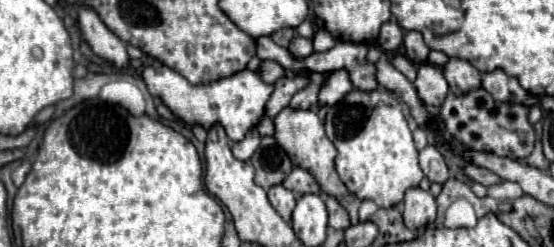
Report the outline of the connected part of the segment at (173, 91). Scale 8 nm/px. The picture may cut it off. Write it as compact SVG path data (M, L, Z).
M148 66L142 76L150 94L162 98L162 102L188 126L202 124L208 130L216 122L220 122L232 142L242 140L244 134L260 122L260 118L264 116L264 106L274 88L270 84L264 84L252 70L240 70L232 76L218 78L208 84L190 84L180 72L168 66Z

